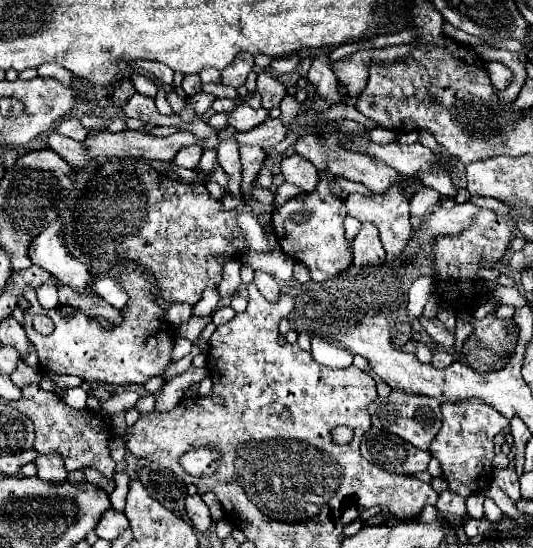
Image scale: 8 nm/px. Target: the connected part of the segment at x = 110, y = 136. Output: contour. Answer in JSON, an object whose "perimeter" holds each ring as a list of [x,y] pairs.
{"perimeter":[[[125,130],[125,132],[97,132],[97,134],[89,134],[85,140],[83,140],[83,148],[89,152],[89,156],[93,158],[145,158],[149,162],[153,160],[159,160],[159,162],[173,162],[175,154],[183,148],[183,146],[189,146],[189,144],[203,144],[201,138],[193,136],[191,132],[177,132],[173,136],[167,136],[167,138],[157,138],[153,136],[151,132],[145,132],[145,130]]]}

